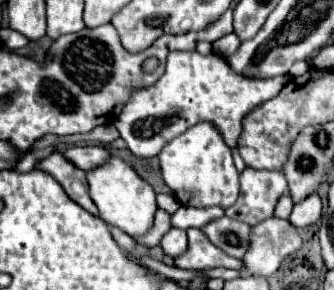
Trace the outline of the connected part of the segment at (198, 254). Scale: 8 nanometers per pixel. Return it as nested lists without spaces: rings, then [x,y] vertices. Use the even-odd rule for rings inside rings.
[[[188,229],[188,249],[186,253],[174,257],[174,267],[206,271],[214,267],[242,269],[242,261],[226,255],[222,249],[214,247],[200,229]]]

